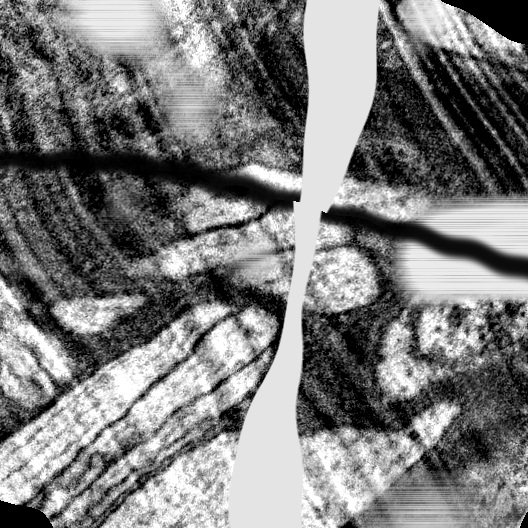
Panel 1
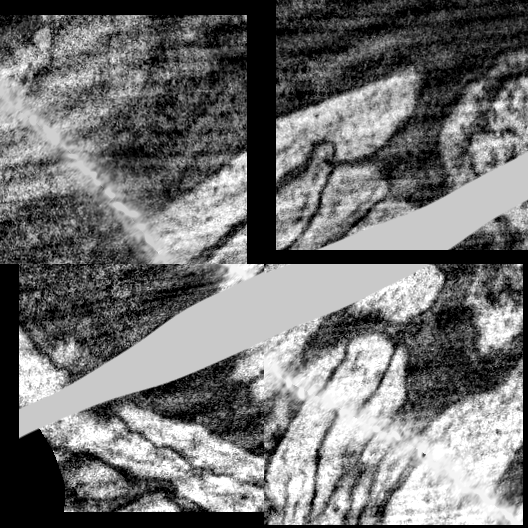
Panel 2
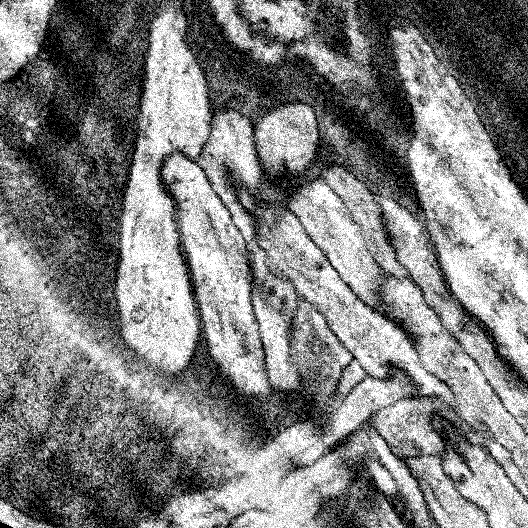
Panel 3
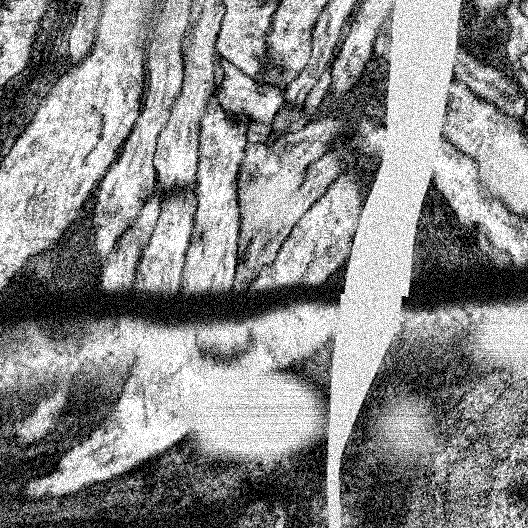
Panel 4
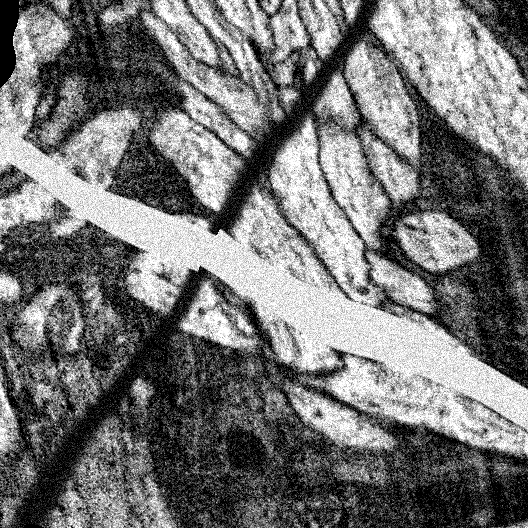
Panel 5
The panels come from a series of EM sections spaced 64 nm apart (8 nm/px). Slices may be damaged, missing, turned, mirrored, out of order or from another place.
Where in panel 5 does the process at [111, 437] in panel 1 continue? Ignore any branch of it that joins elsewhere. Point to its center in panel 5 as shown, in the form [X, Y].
[354, 190]

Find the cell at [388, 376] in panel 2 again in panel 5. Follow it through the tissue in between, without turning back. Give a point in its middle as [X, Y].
[400, 181]

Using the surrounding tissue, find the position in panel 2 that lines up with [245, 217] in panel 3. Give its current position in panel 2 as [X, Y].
[317, 227]

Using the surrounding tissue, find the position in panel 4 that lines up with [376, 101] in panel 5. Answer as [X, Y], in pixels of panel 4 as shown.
[126, 215]

